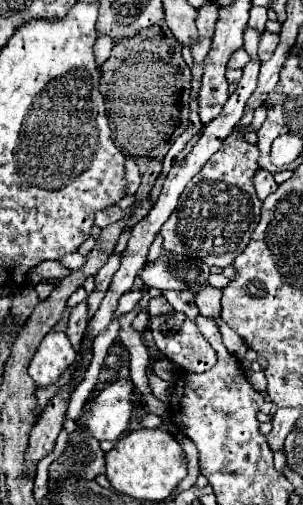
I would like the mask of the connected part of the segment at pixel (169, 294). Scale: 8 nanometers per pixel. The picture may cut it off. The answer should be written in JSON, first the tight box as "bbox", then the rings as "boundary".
{"bbox":[162,290,198,321],"boundary":[[[182,290],[182,291],[164,291],[162,293],[166,299],[168,299],[168,303],[176,309],[176,311],[180,311],[180,313],[184,313],[188,319],[192,319],[192,321],[196,321],[196,317],[198,317],[198,307],[196,307],[195,295],[192,295],[191,291]]]}

